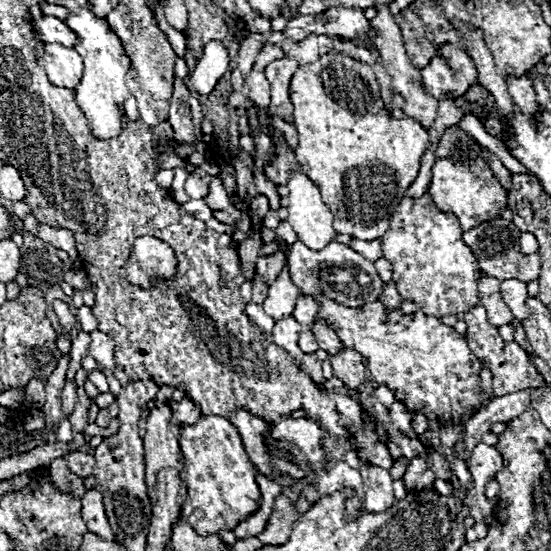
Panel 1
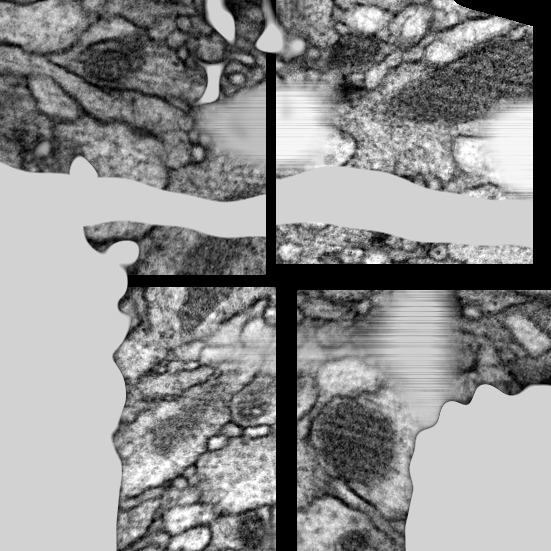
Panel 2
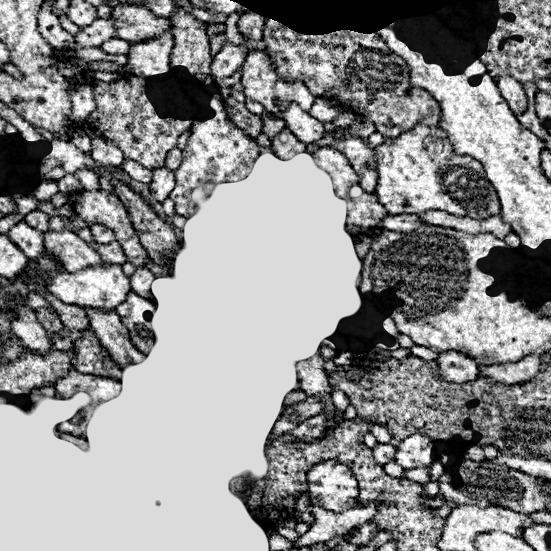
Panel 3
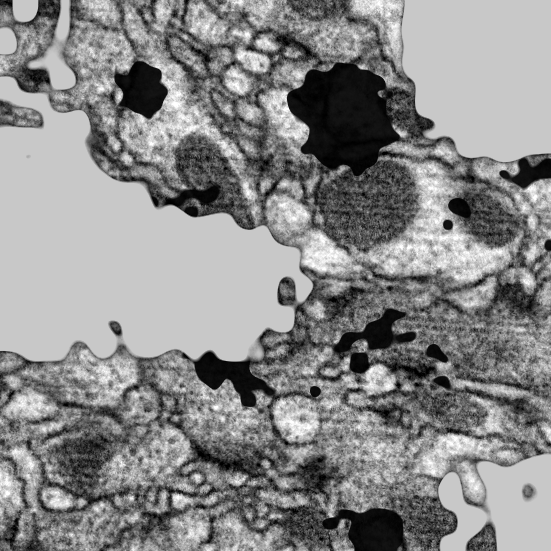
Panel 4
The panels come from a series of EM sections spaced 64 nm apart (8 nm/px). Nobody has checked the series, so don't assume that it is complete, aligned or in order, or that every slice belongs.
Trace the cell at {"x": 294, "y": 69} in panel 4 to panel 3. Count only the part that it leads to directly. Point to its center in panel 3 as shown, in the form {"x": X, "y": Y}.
{"x": 363, "y": 159}

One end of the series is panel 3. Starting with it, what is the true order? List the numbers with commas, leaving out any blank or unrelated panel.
3, 4, 2, 1

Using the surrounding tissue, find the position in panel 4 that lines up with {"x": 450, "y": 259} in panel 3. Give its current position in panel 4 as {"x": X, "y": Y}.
{"x": 401, "y": 187}

